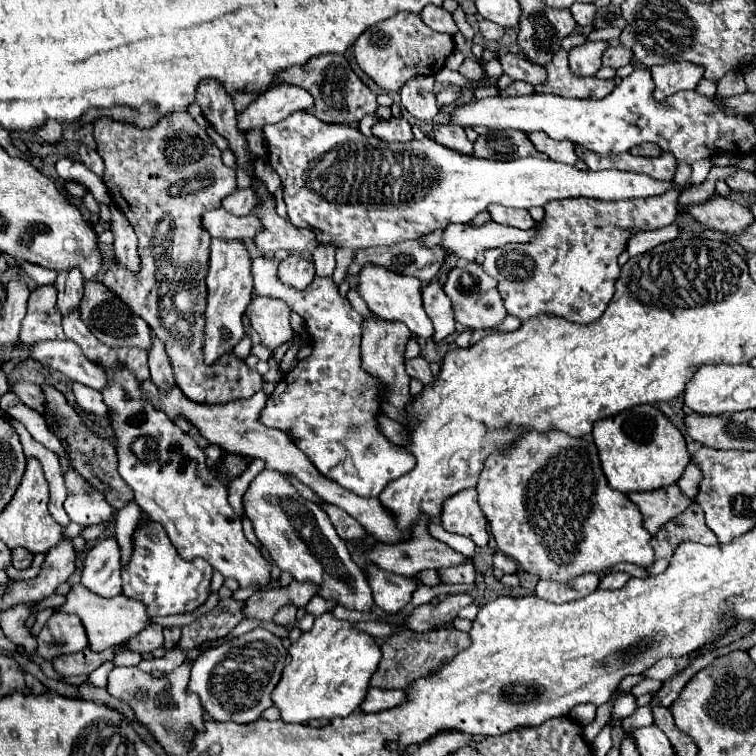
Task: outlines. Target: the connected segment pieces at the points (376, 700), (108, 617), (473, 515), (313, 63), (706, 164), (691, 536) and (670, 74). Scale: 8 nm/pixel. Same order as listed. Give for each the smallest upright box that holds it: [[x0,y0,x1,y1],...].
[[362,689,406,713],[56,583,152,653],[442,489,488,545],[282,53,378,125],[690,159,710,183],[648,503,718,575],[650,63,702,101]]

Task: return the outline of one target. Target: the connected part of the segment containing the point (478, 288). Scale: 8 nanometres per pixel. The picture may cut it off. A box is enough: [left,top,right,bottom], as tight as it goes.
[444,263,506,329]

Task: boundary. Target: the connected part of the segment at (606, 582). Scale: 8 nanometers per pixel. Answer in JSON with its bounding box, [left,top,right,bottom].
[598,573,630,589]

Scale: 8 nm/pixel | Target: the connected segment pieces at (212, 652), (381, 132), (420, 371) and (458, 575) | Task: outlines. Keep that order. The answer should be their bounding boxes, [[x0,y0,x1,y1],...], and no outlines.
[[188,627,286,723],[372,117,414,143],[406,357,432,383],[440,563,476,584]]

